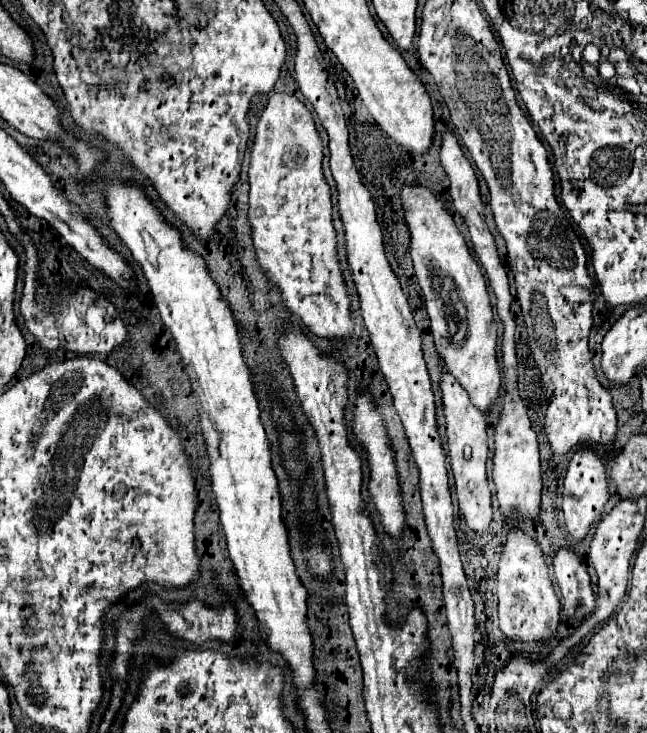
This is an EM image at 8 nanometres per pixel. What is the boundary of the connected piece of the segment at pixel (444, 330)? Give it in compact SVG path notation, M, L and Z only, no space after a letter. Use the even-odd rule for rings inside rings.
M404 184L400 188L404 222L410 232L408 252L414 276L424 292L430 332L438 354L446 360L448 370L470 394L480 412L488 412L500 396L500 370L496 362L496 322L480 266L470 256L468 246L458 232L444 204L422 184Z

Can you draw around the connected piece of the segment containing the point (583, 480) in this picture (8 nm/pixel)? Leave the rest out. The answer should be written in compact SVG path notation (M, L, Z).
M586 446L576 450L576 454L572 456L572 460L568 464L562 496L564 496L562 510L564 510L564 518L566 518L566 528L574 540L582 540L588 534L588 530L592 528L592 524L596 524L600 520L602 508L610 498L606 466L602 464L600 456L594 450L586 448Z

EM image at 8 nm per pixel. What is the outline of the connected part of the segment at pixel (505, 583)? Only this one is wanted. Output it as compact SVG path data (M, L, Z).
M510 528L498 564L498 618L500 630L510 640L548 642L560 622L560 600L552 586L540 544L522 528Z

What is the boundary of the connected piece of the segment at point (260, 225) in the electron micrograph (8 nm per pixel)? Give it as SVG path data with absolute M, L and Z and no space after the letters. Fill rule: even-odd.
M272 92L256 124L248 172L248 220L252 224L256 258L262 262L262 270L282 286L282 300L298 320L310 326L316 336L342 340L352 332L354 324L336 258L332 202L322 174L322 156L322 140L308 108L292 94ZM280 246L288 246L288 254Z

